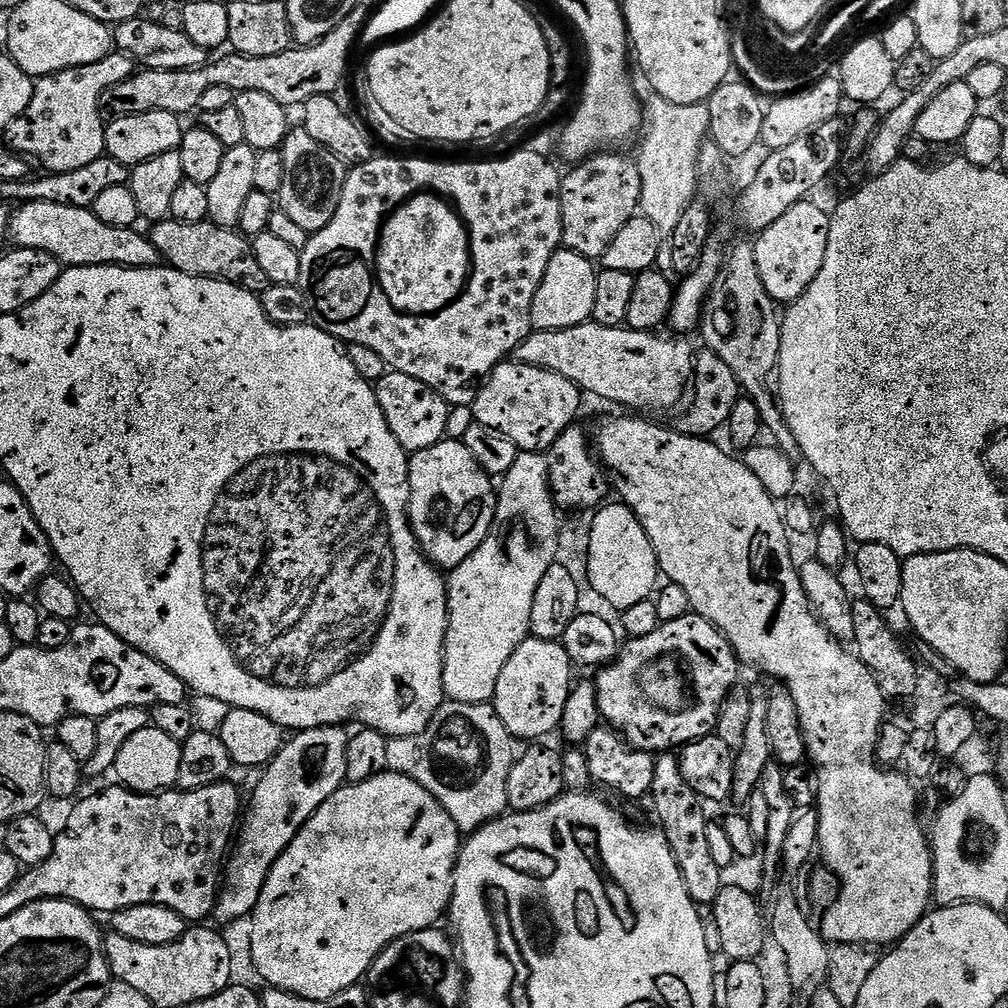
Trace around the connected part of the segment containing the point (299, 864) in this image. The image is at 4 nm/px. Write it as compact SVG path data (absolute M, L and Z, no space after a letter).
M379 772L374 778L357 784L345 783L330 799L322 802L318 811L310 817L298 830L294 842L286 846L286 850L274 862L270 874L266 878L266 886L262 886L258 906L250 917L252 924L252 964L256 972L265 980L268 988L277 988L279 992L287 992L289 996L301 996L307 1000L325 1000L334 998L347 988L357 987L367 977L372 964L382 954L382 950L390 942L402 938L411 932L426 930L437 923L440 915L449 911L452 903L453 876L456 873L456 860L460 856L462 833L460 827L446 814L432 794L414 780L396 772Z

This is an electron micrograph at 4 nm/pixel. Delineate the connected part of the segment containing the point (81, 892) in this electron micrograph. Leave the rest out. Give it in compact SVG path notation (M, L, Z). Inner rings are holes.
M221 782L211 784L198 790L169 790L167 792L158 792L155 794L145 794L143 792L131 792L129 788L115 786L108 788L105 792L96 792L93 796L88 796L85 800L77 799L71 805L72 813L68 816L68 825L56 837L56 849L52 851L51 858L45 864L35 869L36 892L24 892L18 898L20 904L33 904L39 900L72 900L76 904L81 904L83 908L88 909L93 914L111 914L129 908L130 906L142 906L143 904L157 904L166 906L174 910L182 917L185 922L204 922L207 916L211 917L216 910L216 900L220 896L222 887L222 869L226 864L226 857L234 844L234 837L238 832L238 825L242 820L242 796L240 792L232 785L232 782Z

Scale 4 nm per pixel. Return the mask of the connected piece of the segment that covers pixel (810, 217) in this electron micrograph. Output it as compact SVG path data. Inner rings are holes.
M803 199L776 220L754 240L756 264L769 296L778 304L793 304L802 298L806 278L814 277L822 268L828 243L831 215L811 199Z

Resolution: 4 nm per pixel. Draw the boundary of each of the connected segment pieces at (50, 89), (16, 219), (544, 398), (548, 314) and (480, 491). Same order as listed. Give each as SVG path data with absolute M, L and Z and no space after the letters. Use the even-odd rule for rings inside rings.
M113 50L106 58L102 58L93 64L78 66L77 68L67 68L61 72L55 72L49 76L35 81L36 89L34 98L30 106L14 122L10 122L7 128L3 129L2 138L10 148L19 152L21 156L29 161L37 160L40 164L45 164L49 173L69 172L78 170L81 166L90 166L100 156L105 155L104 150L104 129L106 127L105 117L100 117L102 113L102 97L107 88L113 88L118 82L130 78L137 71L138 65L125 52Z
M33 200L19 205L12 212L10 240L15 247L46 250L54 254L61 265L81 268L117 264L123 268L154 268L161 263L160 251L154 242L136 228L106 226L87 208L62 206L54 202Z
M505 362L480 385L470 412L476 415L473 416L475 423L510 438L519 451L544 454L567 428L577 423L580 399L582 393L578 385L570 382L570 378L562 378L562 374L529 364Z
M561 247L550 258L546 274L534 294L532 303L532 326L537 332L566 330L592 320L594 310L594 282L598 268L591 260L574 250Z
M445 438L434 446L421 452L411 453L408 462L408 481L410 482L410 498L408 499L408 523L412 525L412 533L420 543L425 556L441 570L457 568L486 538L496 513L497 485L493 477L478 466L474 454L459 439Z

